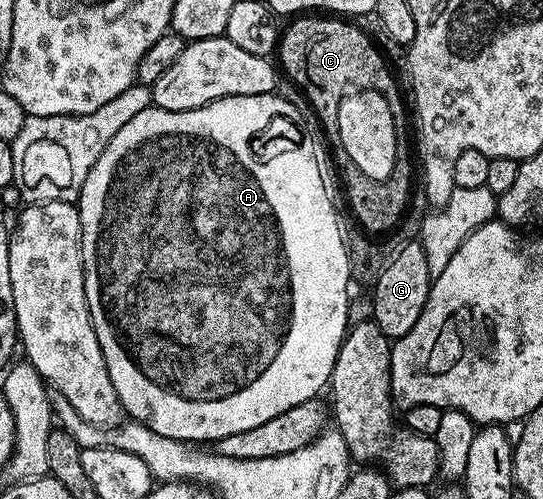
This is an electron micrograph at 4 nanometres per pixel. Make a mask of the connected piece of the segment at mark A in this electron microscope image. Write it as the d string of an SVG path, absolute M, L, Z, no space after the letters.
M280 94L271 95L236 95L223 97L213 103L196 107L190 111L168 111L162 107L150 106L143 109L143 113L131 117L115 137L103 149L99 161L87 173L87 181L81 190L79 210L81 213L81 252L83 253L83 277L85 278L85 292L87 305L91 313L91 321L95 325L95 337L99 337L99 349L103 349L103 361L107 361L107 373L111 373L111 385L115 385L115 393L121 402L122 412L130 420L144 423L151 430L163 437L177 440L192 441L201 445L204 439L216 440L222 435L243 433L243 429L255 429L255 425L263 425L263 421L271 421L271 417L279 417L279 413L287 413L291 405L299 405L308 399L316 399L326 390L333 366L341 343L345 340L345 332L350 326L348 309L351 302L349 295L349 261L345 248L345 237L342 224L337 224L337 211L333 208L333 199L325 188L325 179L321 176L321 159L317 156L317 143L313 140L313 131L305 120L305 115L289 99L280 99Z

